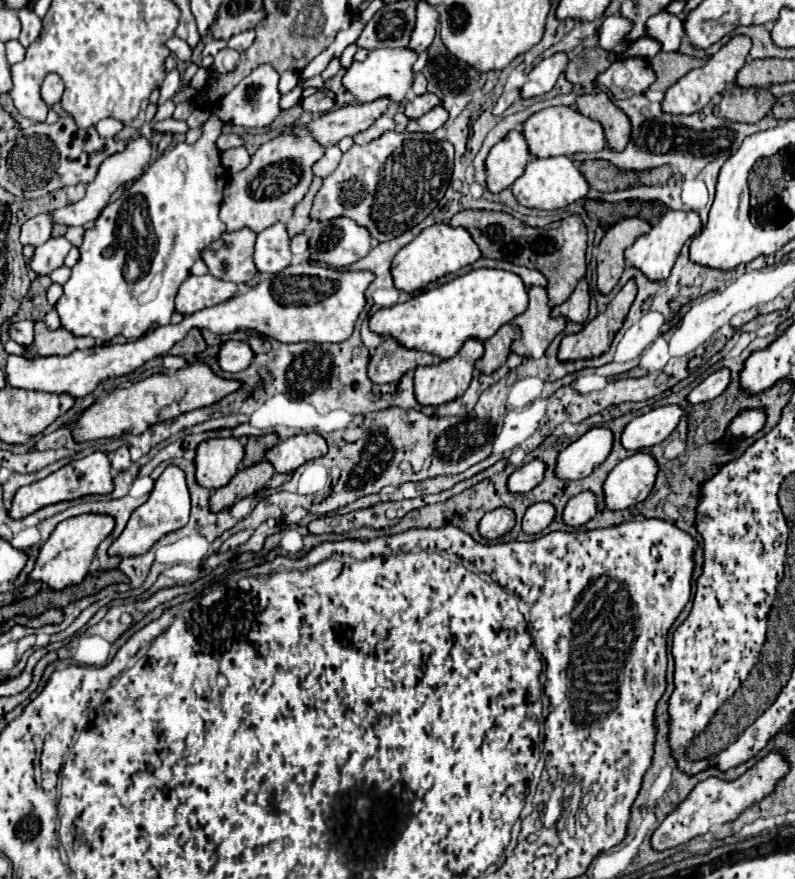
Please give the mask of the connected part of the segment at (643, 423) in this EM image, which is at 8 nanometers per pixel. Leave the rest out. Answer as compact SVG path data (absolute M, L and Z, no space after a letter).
M666 405L636 417L624 429L622 435L624 447L638 451L662 443L678 427L684 413L686 411L680 405Z

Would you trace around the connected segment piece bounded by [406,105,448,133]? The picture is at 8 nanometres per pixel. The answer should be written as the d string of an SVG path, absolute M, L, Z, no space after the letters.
M438 105L438 107L434 107L432 111L424 113L422 117L412 119L412 121L408 123L406 131L422 131L422 133L432 133L432 131L436 131L438 127L442 127L442 125L446 123L446 119L448 119L448 113L444 111L444 107L442 107L442 105Z

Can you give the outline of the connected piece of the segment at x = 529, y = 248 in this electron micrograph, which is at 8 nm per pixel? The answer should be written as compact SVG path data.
M468 209L468 211L456 213L452 217L450 225L464 227L472 235L476 245L480 247L482 257L502 259L502 261L510 261L514 265L522 265L522 267L540 271L548 279L550 307L564 303L572 295L576 283L586 275L584 255L586 255L588 233L586 233L584 221L578 215L570 215L552 227L528 227L508 213Z

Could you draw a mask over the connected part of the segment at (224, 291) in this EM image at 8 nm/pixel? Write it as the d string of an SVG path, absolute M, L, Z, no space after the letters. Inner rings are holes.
M190 275L178 289L176 311L182 315L192 315L204 307L224 303L236 293L238 293L236 283L216 279L214 275L202 275L202 277Z

